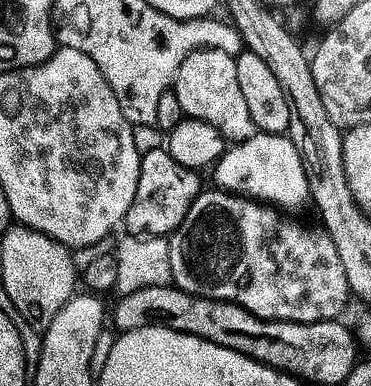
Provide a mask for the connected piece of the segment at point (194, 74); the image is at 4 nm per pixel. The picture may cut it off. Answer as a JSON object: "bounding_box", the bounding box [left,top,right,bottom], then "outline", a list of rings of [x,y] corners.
{"bounding_box":[174,50,258,144],"outline":[[[196,50],[182,60],[176,70],[174,95],[180,105],[181,115],[199,122],[210,124],[224,137],[225,143],[237,144],[250,140],[258,133],[256,125],[250,120],[250,110],[238,88],[236,58],[226,50]]]}

